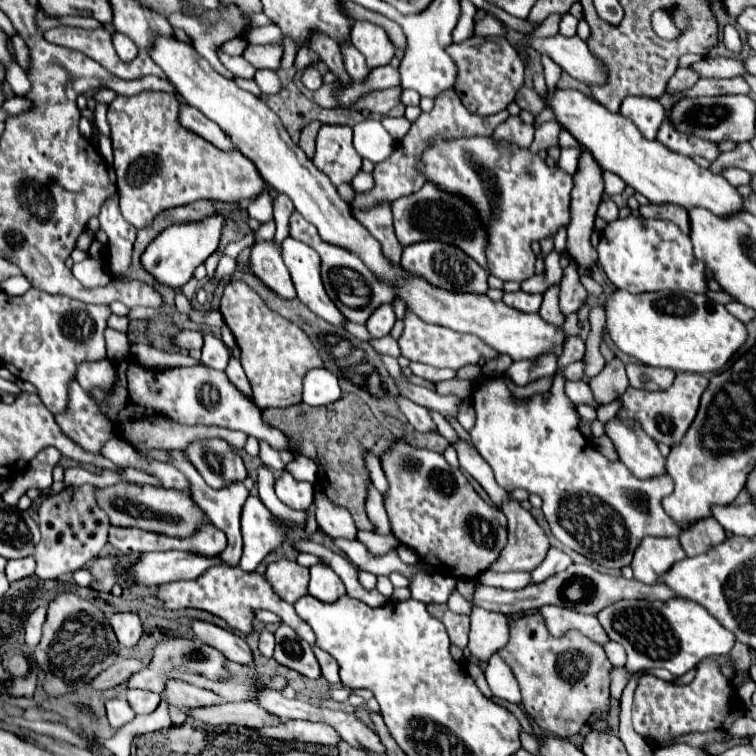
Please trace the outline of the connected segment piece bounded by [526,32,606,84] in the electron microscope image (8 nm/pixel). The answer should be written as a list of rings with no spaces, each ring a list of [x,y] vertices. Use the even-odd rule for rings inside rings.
[[[560,32],[542,40],[528,36],[526,44],[540,54],[548,54],[558,66],[562,66],[564,72],[584,84],[606,82],[606,70],[602,62],[590,54],[586,42],[580,36],[562,36]]]

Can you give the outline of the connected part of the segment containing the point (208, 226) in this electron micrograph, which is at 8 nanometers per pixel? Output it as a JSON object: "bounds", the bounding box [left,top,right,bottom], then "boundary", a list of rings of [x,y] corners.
{"bounds":[142,216,224,288],"boundary":[[[210,216],[204,222],[198,224],[176,224],[158,234],[158,238],[144,250],[142,254],[142,266],[148,274],[156,278],[158,284],[168,288],[182,288],[194,274],[194,270],[204,264],[204,260],[218,248],[220,236],[222,236],[224,218],[222,216]]]}

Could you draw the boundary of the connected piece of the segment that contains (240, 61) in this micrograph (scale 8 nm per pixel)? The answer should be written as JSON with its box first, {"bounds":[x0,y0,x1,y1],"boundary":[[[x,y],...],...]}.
{"bounds":[218,48,257,79],"boundary":[[[218,48],[218,57],[222,64],[236,77],[250,79],[254,77],[257,71],[242,56],[229,56],[221,52],[220,48]]]}

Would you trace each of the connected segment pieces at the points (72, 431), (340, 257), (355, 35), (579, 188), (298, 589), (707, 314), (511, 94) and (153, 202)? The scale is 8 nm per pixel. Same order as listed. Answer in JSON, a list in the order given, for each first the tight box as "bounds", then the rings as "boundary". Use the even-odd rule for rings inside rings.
[{"bounds":[56,382,116,452],"boundary":[[[78,382],[70,386],[68,414],[58,414],[56,424],[68,438],[72,438],[82,450],[100,452],[108,438],[116,436],[116,428],[110,418],[86,396]]]},{"bounds":[290,212,394,324],"boundary":[[[294,212],[294,214],[290,216],[290,236],[296,238],[296,240],[300,240],[300,242],[304,242],[304,244],[308,244],[308,246],[312,246],[312,248],[320,254],[324,288],[326,288],[330,300],[338,306],[338,310],[340,310],[348,320],[358,322],[358,324],[364,324],[364,322],[368,320],[368,316],[370,316],[380,304],[394,300],[392,288],[388,288],[386,284],[378,282],[378,280],[372,276],[372,272],[364,266],[364,262],[362,262],[356,254],[352,254],[352,252],[348,252],[348,250],[344,250],[344,248],[340,248],[340,246],[332,246],[332,244],[326,244],[324,240],[320,240],[316,228],[314,228],[310,222],[306,222],[298,212]]]},{"bounds":[350,22,396,70],"boundary":[[[354,22],[350,40],[364,54],[366,66],[370,70],[378,66],[386,66],[396,52],[386,32],[380,26],[374,26],[370,22]]]},{"bounds":[566,150,604,276],"boundary":[[[582,150],[580,160],[578,160],[578,170],[574,174],[574,188],[572,188],[572,202],[570,202],[570,224],[568,224],[568,244],[566,250],[570,252],[570,256],[574,258],[578,272],[590,276],[592,266],[598,264],[598,254],[596,248],[590,242],[592,230],[594,230],[594,218],[596,218],[596,210],[598,204],[602,200],[604,194],[604,178],[602,178],[602,168],[596,160],[592,160],[592,154],[588,154],[588,150]]]},{"bounds":[264,560,308,604],"boundary":[[[296,560],[272,562],[264,576],[272,584],[272,590],[290,604],[308,594],[308,568],[300,566]]]},{"bounds":[606,290,748,372],"boundary":[[[616,290],[606,302],[606,330],[612,342],[646,366],[672,368],[676,372],[720,372],[748,340],[746,326],[722,304],[694,292],[628,294]]]},{"bounds":[446,36,524,116],"boundary":[[[472,36],[460,44],[450,44],[446,50],[458,68],[454,90],[472,114],[490,116],[504,110],[524,86],[524,62],[506,38]]]},{"bounds":[108,90,266,230],"boundary":[[[152,90],[134,96],[118,96],[114,102],[110,102],[108,124],[110,124],[110,138],[114,150],[116,188],[120,192],[120,210],[124,220],[130,222],[136,230],[148,228],[156,218],[156,214],[168,208],[184,206],[188,202],[204,198],[234,202],[234,200],[254,198],[262,190],[266,190],[266,182],[264,178],[260,178],[260,172],[256,170],[252,160],[244,158],[244,154],[240,154],[238,150],[222,152],[216,146],[212,146],[208,140],[200,138],[198,134],[184,130],[184,126],[176,122],[176,114],[180,114],[178,100],[172,94],[160,94]]]}]

